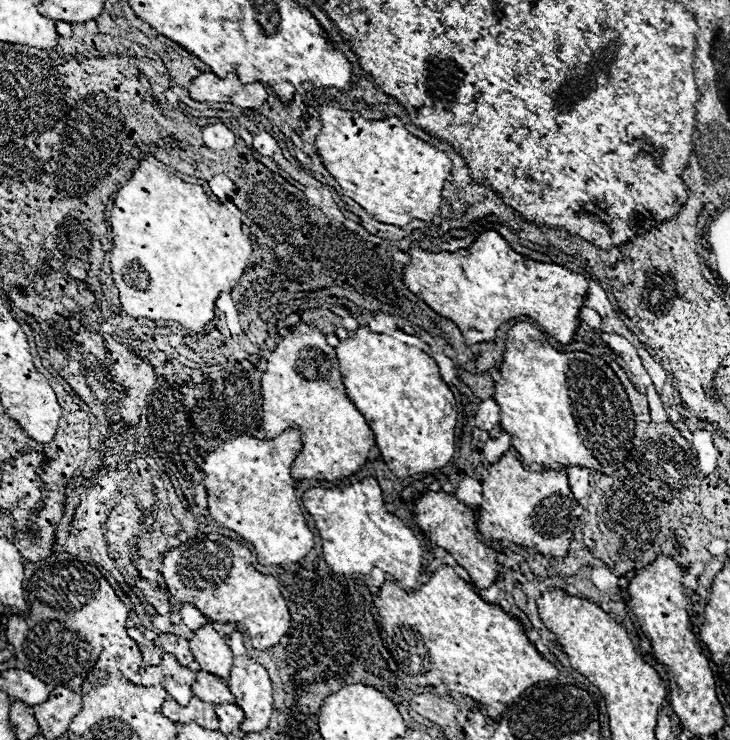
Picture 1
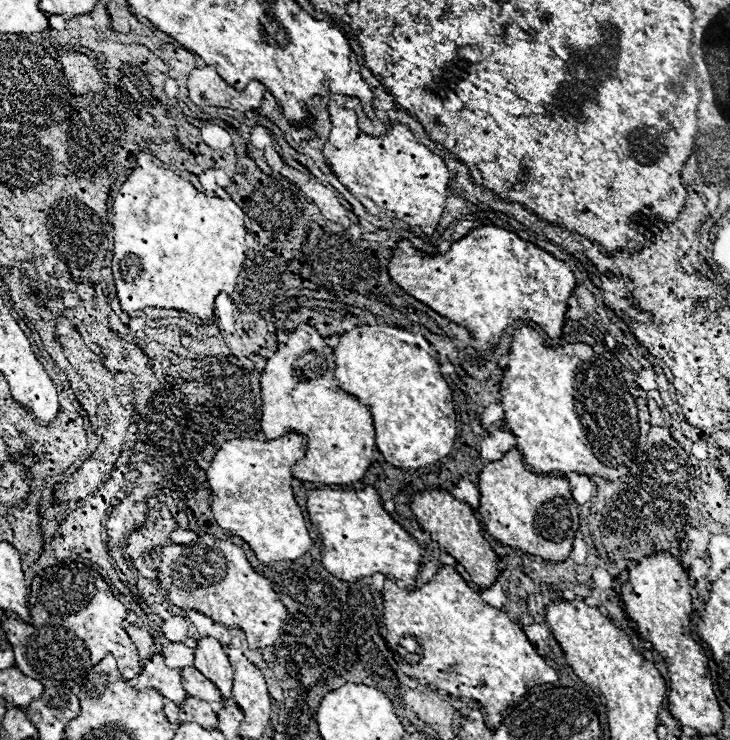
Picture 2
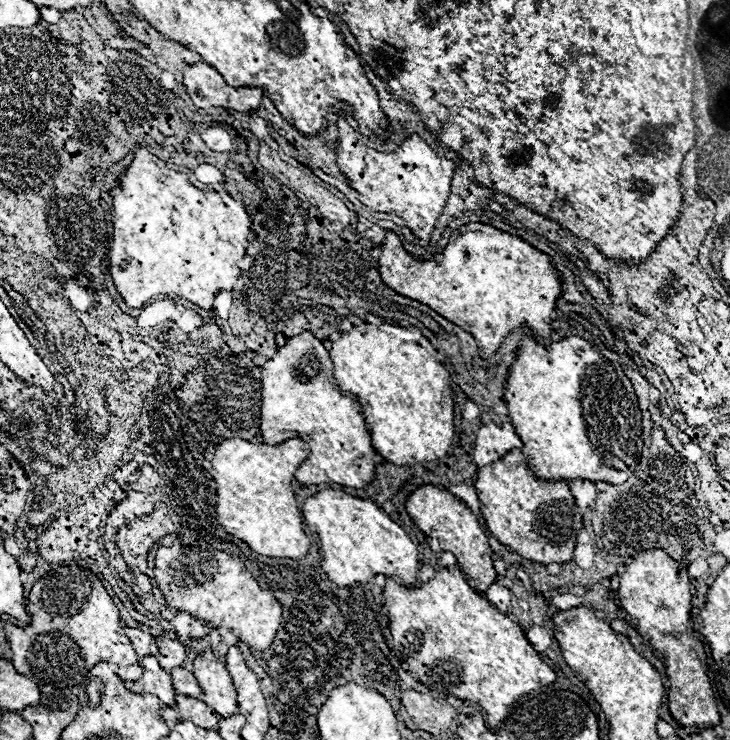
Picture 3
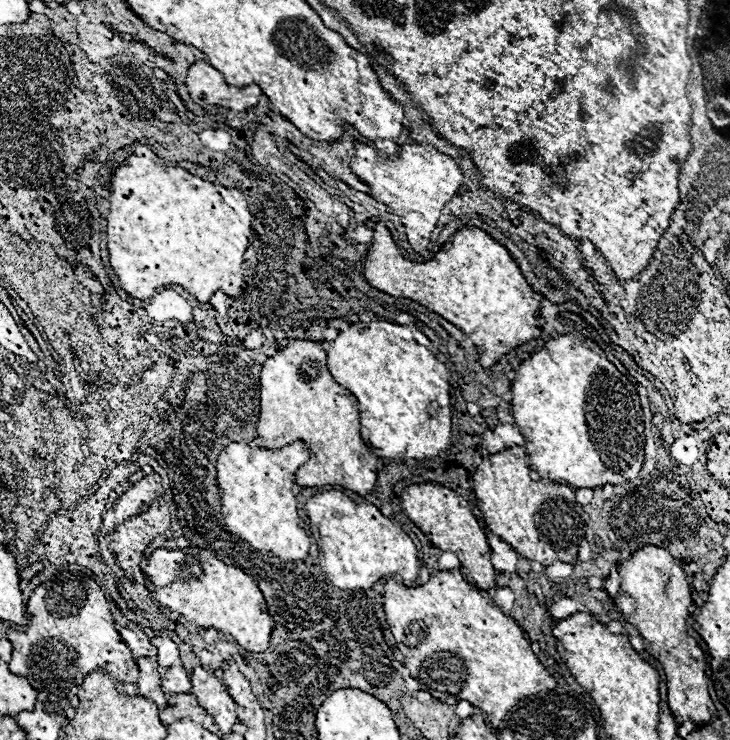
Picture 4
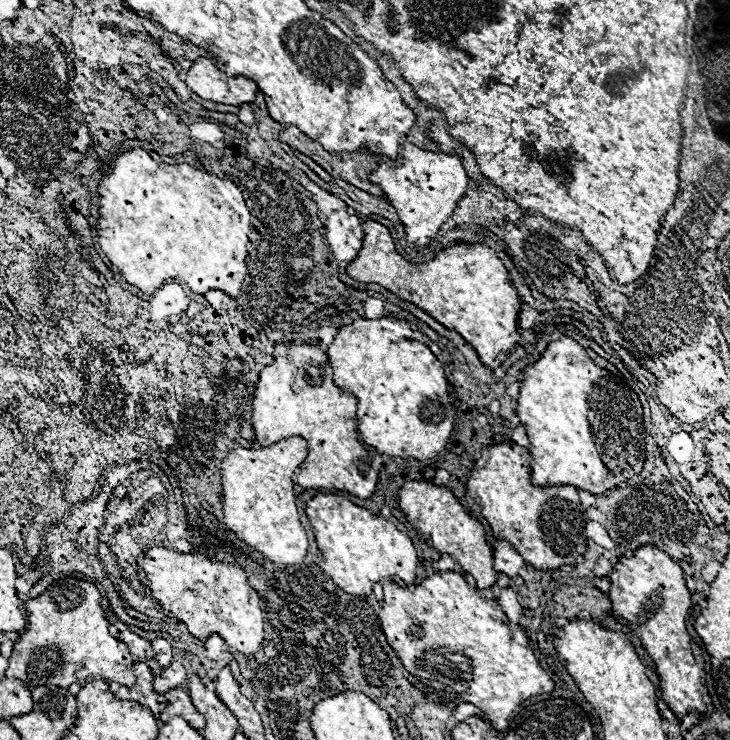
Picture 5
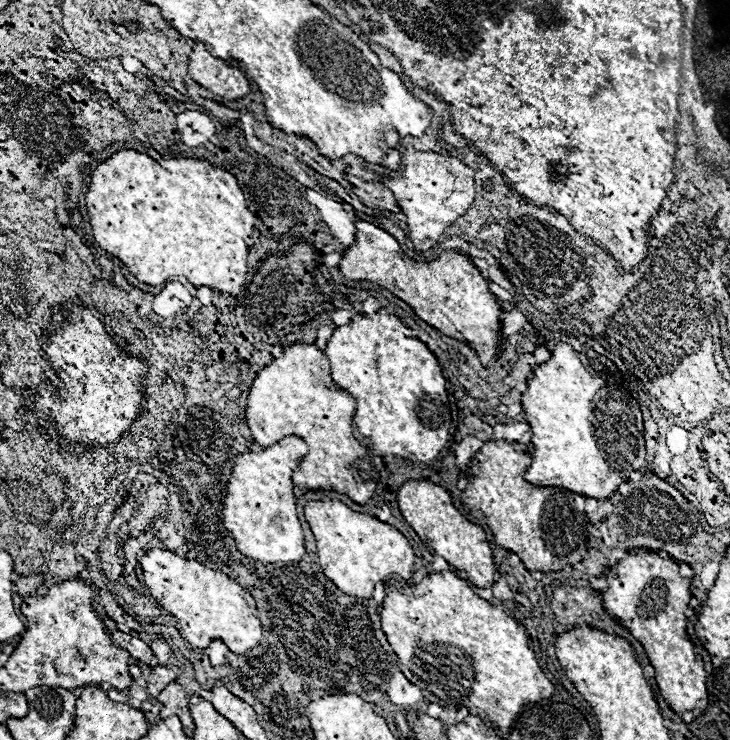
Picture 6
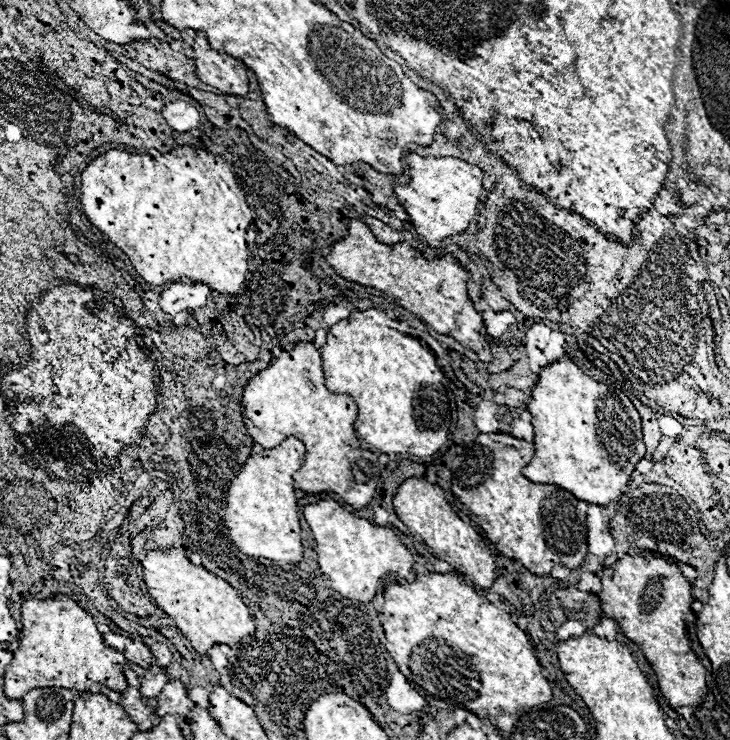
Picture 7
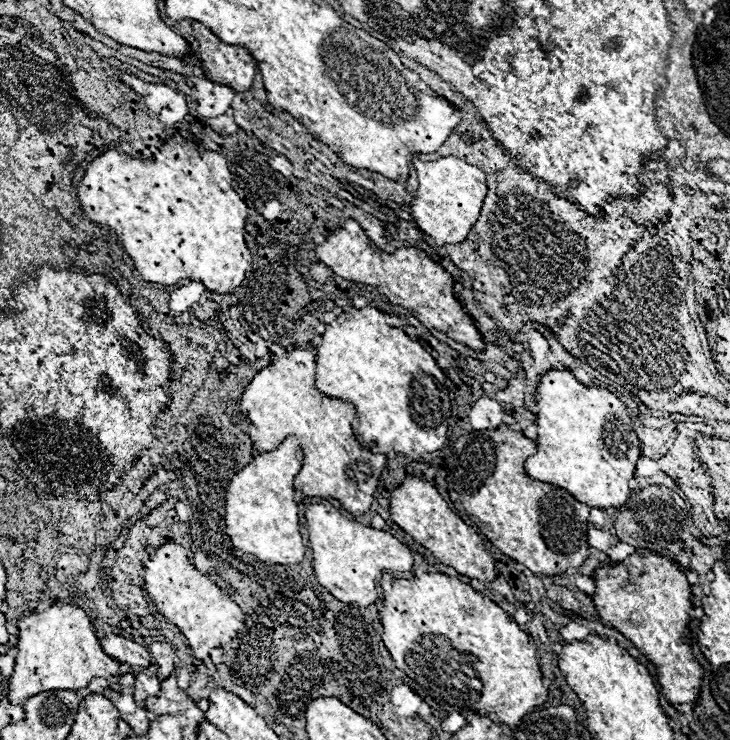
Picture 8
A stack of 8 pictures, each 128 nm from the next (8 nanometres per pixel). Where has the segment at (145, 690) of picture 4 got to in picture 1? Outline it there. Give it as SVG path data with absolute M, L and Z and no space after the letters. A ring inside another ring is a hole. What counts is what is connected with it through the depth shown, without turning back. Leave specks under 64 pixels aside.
M162 654L160 666L146 666L140 684L142 686L162 686L180 706L190 702L192 684L196 682L196 672L182 666L176 656Z

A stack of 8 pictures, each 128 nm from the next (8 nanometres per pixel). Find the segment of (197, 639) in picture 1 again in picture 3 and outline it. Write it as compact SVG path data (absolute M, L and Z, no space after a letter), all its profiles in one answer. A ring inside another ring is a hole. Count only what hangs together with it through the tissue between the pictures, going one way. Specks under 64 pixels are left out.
M206 648L194 660L194 676L200 680L200 688L204 690L204 702L226 718L238 712L236 688L226 670L226 662L222 656L216 656L212 648Z

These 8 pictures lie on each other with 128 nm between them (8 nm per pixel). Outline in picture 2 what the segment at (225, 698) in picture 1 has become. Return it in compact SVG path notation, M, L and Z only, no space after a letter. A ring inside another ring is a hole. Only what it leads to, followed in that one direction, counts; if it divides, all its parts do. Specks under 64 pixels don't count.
M184 668L182 680L184 680L184 690L188 692L188 696L196 696L206 702L222 702L220 690L196 668Z

